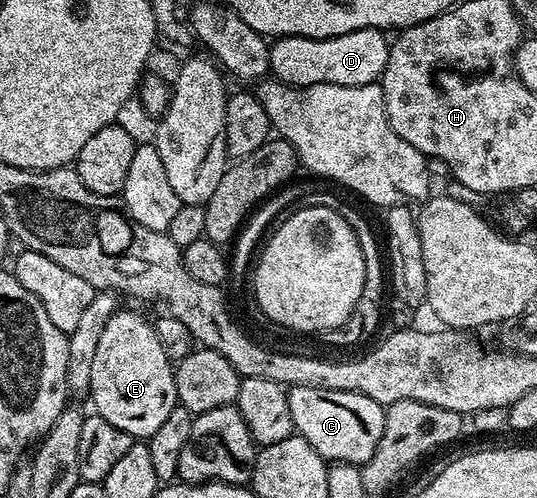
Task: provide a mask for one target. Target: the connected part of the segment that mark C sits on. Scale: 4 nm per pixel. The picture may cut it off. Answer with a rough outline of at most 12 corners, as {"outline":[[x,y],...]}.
{"outline":[[291,385],[297,436],[327,463],[361,467],[386,410],[352,391]]}

